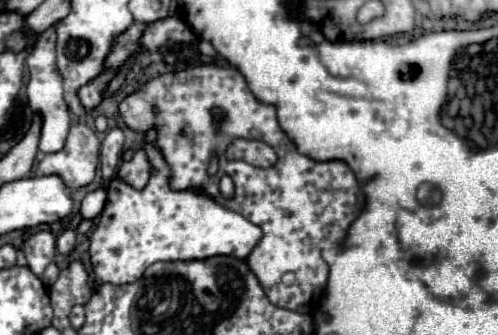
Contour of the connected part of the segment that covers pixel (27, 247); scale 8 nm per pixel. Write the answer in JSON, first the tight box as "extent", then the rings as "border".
{"extent":[22,232,56,276],"border":[[[36,232],[32,234],[22,246],[28,266],[36,276],[42,276],[44,268],[54,260],[56,252],[56,238],[50,232]]]}

